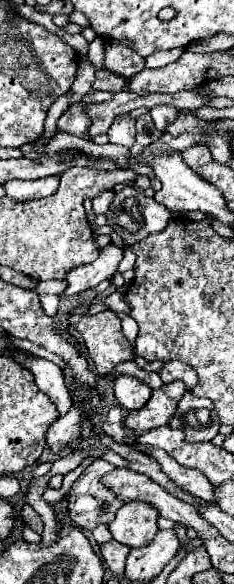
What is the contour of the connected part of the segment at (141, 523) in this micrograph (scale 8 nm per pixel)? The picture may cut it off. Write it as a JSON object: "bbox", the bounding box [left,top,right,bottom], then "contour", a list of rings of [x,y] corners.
{"bbox":[107,500,159,548],"contour":[[[133,500],[115,514],[115,520],[107,528],[117,542],[129,548],[139,548],[153,542],[153,536],[159,530],[157,518],[159,512],[151,508],[151,504],[141,504],[141,500]]]}

